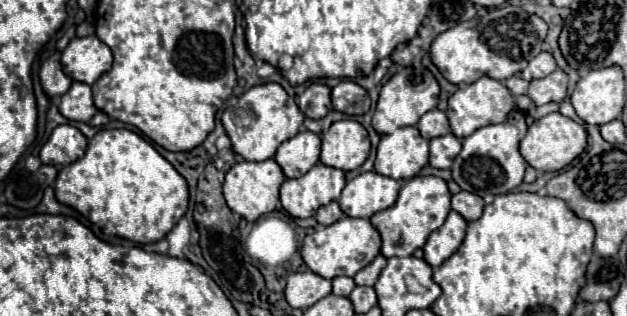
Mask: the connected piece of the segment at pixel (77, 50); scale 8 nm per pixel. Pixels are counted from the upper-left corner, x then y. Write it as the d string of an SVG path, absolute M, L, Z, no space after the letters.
M97 36L73 38L61 54L63 72L71 80L93 84L113 64L113 54Z

